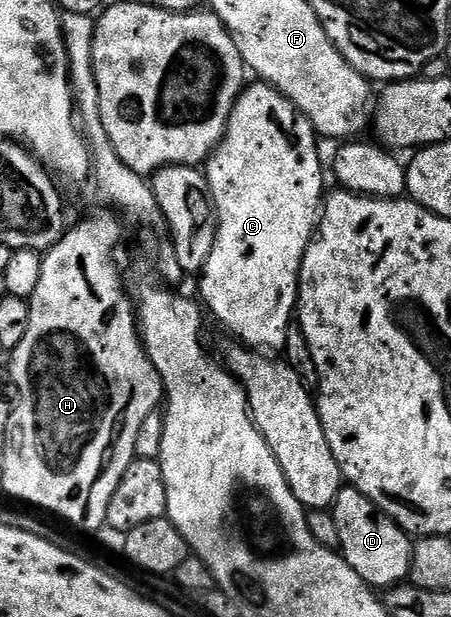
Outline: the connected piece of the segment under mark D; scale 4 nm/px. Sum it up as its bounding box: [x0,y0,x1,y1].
[330,487,413,591]

